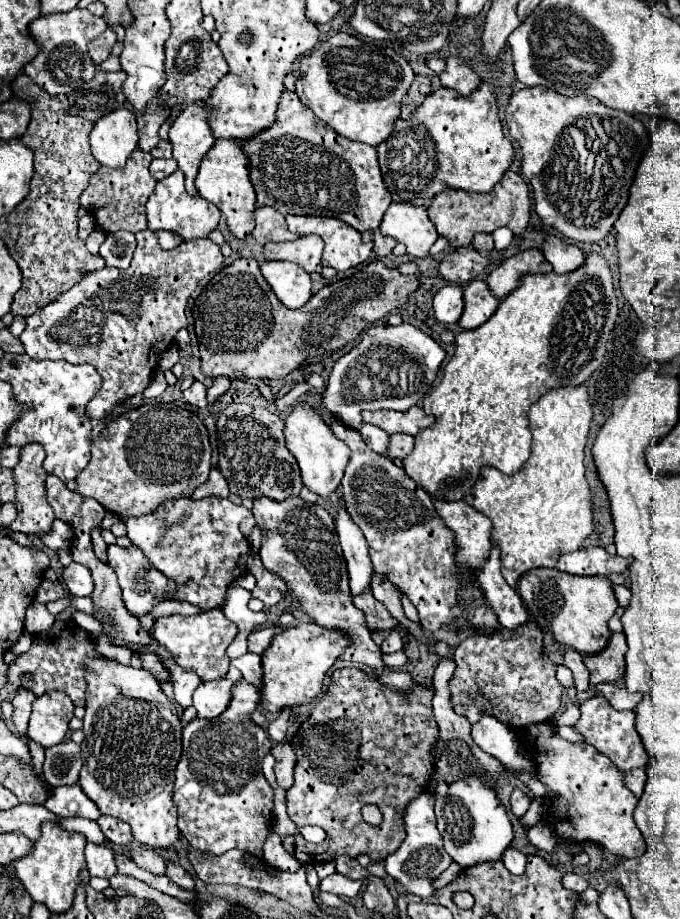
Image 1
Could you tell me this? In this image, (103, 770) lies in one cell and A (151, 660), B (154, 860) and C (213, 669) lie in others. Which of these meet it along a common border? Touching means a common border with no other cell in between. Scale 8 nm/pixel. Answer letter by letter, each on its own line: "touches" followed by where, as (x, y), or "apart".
A: touches (151, 673)
B: touches (148, 848)
C: apart

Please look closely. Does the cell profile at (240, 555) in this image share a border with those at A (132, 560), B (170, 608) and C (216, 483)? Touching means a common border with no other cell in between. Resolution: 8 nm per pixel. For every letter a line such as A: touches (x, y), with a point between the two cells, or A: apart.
A: touches (156, 569)
B: touches (186, 602)
C: touches (207, 496)

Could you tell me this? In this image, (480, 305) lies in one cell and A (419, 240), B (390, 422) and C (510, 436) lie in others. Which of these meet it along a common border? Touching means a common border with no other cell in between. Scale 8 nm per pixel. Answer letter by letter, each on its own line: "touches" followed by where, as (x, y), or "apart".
A: apart
B: apart
C: touches (484, 321)

